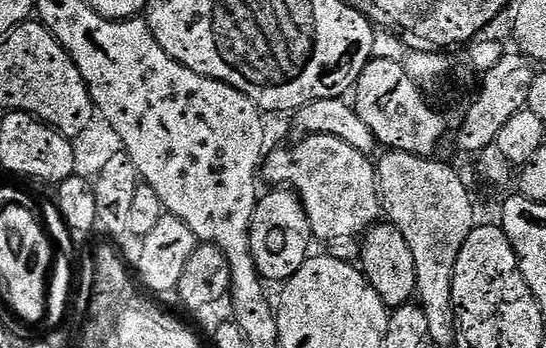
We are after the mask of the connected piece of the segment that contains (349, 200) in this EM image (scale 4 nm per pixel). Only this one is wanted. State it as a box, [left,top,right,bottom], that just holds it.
[260,134,380,241]

